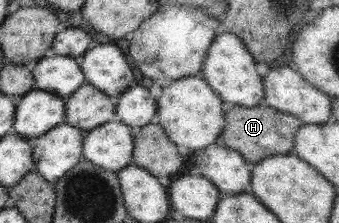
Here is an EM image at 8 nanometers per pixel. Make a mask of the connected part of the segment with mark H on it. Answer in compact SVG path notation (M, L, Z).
M268 105L252 107L232 107L224 113L224 129L220 139L232 151L238 151L248 163L258 163L261 159L271 155L290 154L294 145L295 131L302 125L293 115L276 111Z

